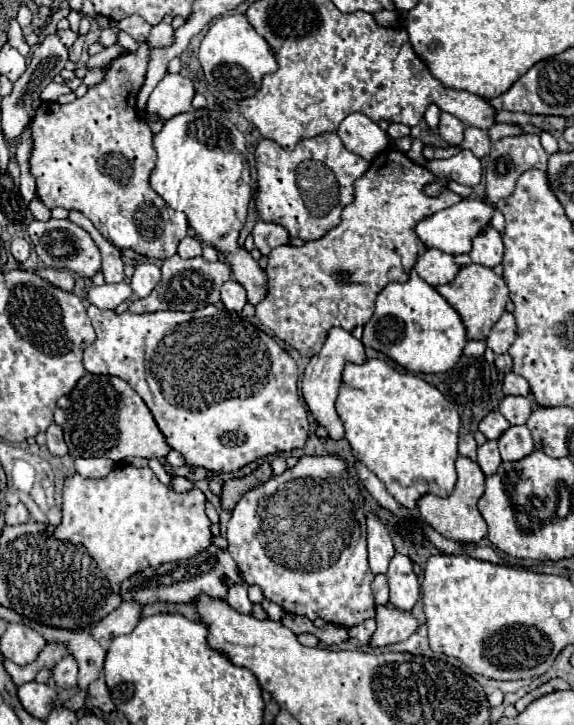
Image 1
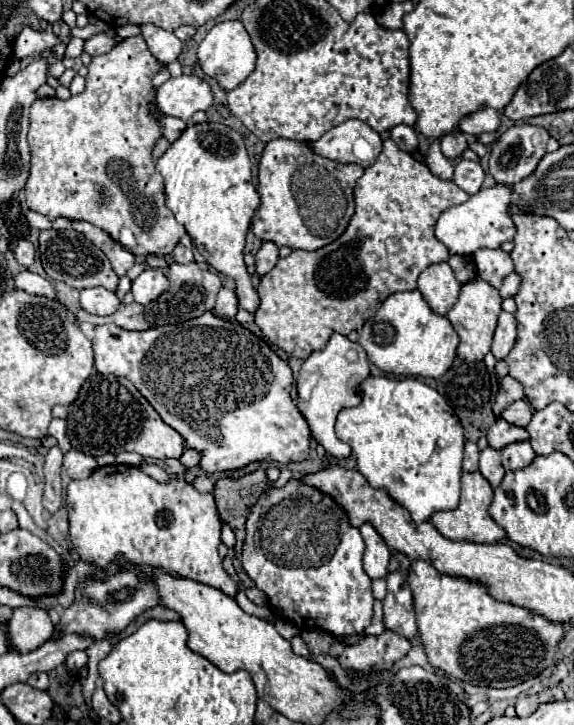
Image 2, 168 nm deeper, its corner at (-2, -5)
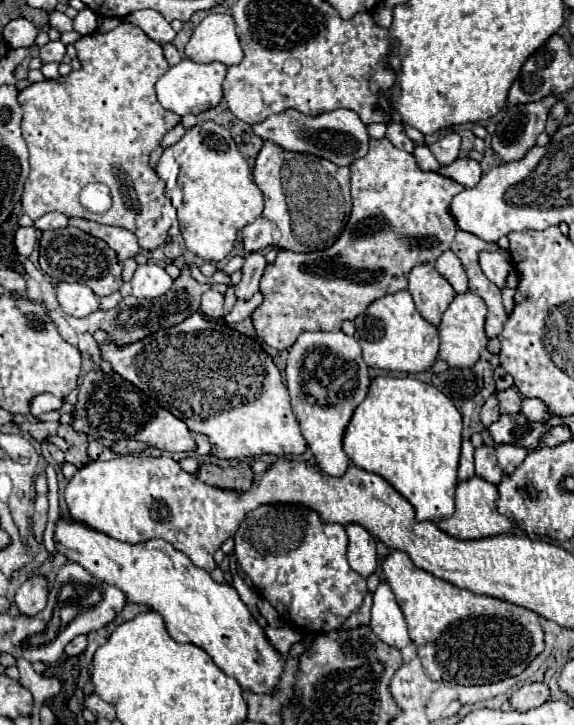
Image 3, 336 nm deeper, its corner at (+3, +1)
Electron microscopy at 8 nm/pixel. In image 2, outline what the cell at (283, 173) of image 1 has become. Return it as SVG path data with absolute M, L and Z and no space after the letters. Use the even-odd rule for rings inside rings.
M275 139L269 141L258 166L257 191L261 197L261 205L253 219L253 233L259 239L273 241L275 245L291 247L291 249L305 249L317 251L327 243L333 243L347 227L351 215L355 213L353 201L353 187L363 175L363 167L355 163L339 163L321 157L315 153L309 143L305 141L289 141L289 139Z

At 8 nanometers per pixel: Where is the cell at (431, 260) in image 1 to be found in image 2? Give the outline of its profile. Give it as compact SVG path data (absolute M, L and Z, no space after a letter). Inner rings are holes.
M433 263L429 265L417 281L417 289L425 297L425 301L431 305L431 309L439 315L445 315L457 301L459 295L459 281L449 267L449 263Z

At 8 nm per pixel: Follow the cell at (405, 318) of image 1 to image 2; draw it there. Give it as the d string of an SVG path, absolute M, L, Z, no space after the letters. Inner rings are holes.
M413 291L391 293L379 307L373 319L369 319L357 341L371 363L375 363L381 371L393 375L413 375L413 377L433 377L439 379L449 371L453 359L457 357L459 337L445 315L435 313L423 295Z

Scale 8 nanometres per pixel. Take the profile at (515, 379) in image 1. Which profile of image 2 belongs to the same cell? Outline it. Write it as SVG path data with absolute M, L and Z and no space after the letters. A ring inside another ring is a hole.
M507 375L507 377L501 381L499 393L497 393L497 401L495 401L495 405L493 405L495 415L499 417L499 413L501 413L507 405L511 405L513 401L519 401L519 399L523 399L523 397L525 397L525 393L523 393L521 383Z

